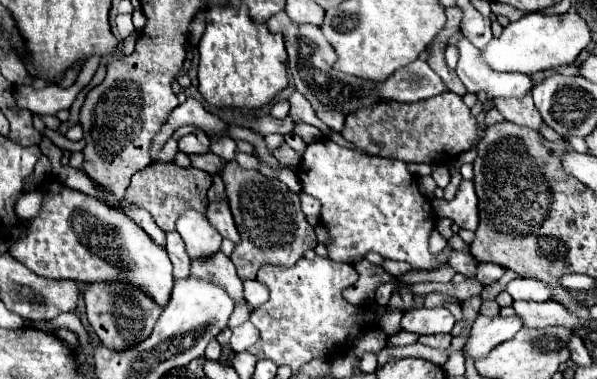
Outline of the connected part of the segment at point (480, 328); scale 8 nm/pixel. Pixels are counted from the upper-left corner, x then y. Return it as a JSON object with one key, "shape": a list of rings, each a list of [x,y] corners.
{"shape":[[[514,314],[514,316],[482,316],[474,320],[470,328],[468,342],[464,346],[464,354],[470,354],[472,358],[486,356],[494,346],[514,338],[514,334],[524,326],[524,320]]]}

